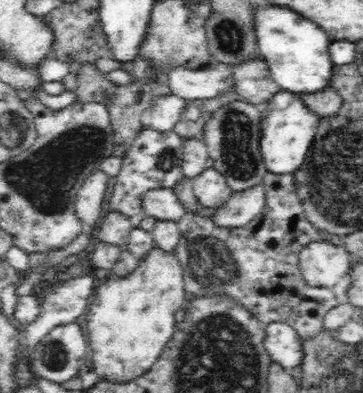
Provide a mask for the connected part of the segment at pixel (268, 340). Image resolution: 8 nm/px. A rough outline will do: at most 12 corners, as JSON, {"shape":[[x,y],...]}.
{"shape":[[286,321],[263,327],[272,362],[287,370],[300,364],[302,342]]}

